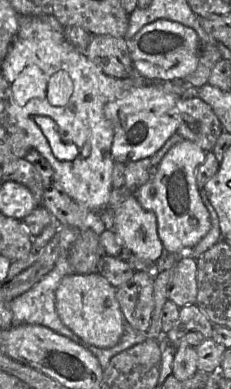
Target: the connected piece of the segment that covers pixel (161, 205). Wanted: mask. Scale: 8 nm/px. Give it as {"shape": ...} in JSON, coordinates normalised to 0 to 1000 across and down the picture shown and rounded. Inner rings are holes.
{"shape":[[[792,357],[719,393],[671,450],[623,476],[589,488],[485,486],[468,537],[502,537],[550,506],[580,504],[628,540],[671,550],[684,609],[714,643],[771,653],[797,638],[844,632],[913,586],[909,553],[866,509],[844,460],[848,437],[887,401],[892,391],[853,370]]]}

